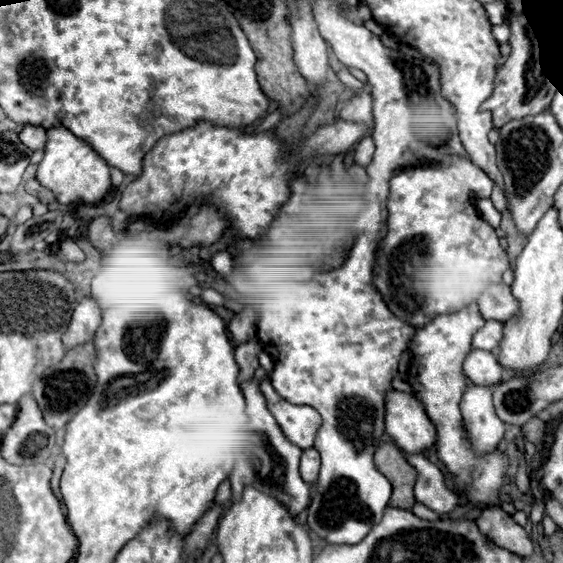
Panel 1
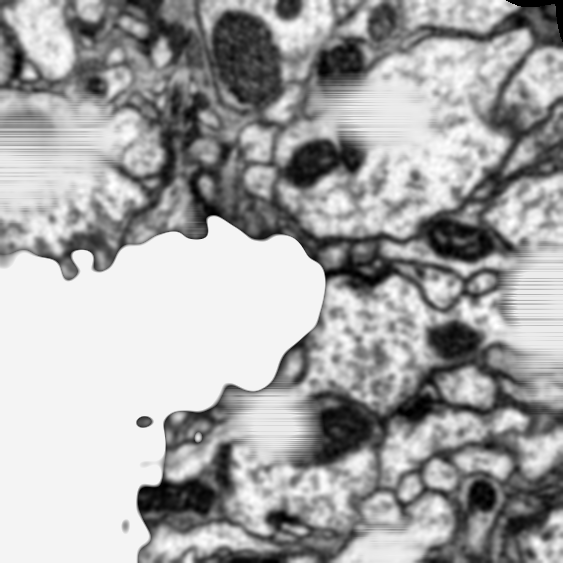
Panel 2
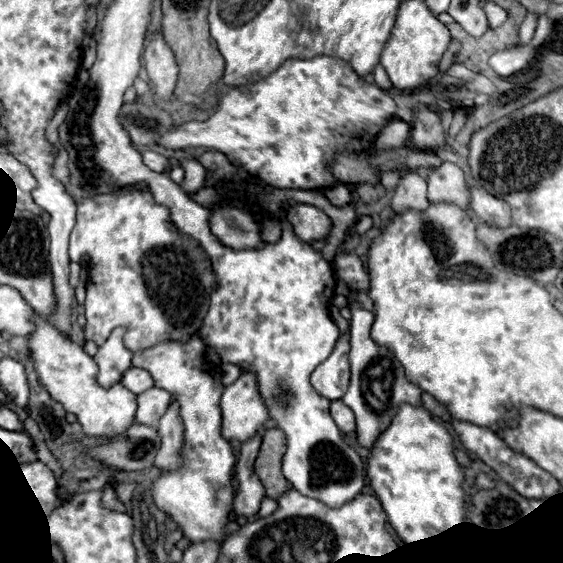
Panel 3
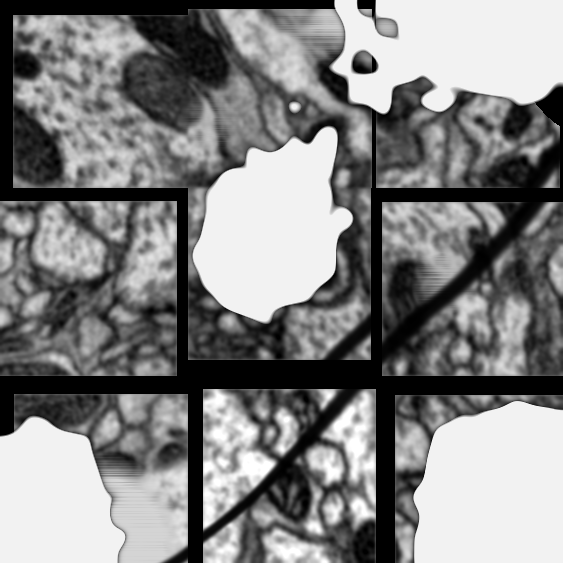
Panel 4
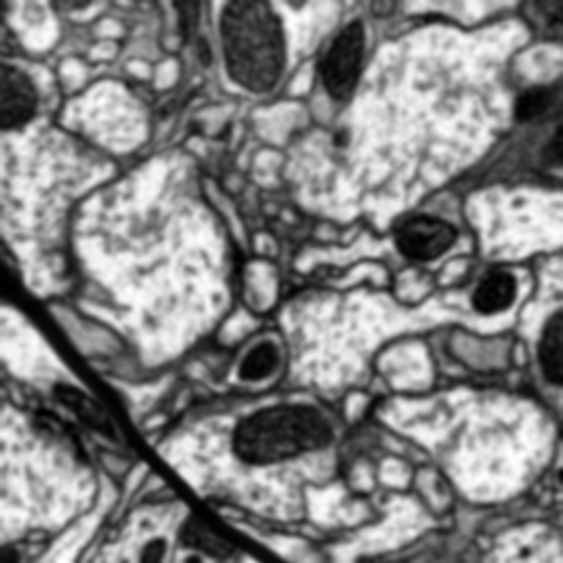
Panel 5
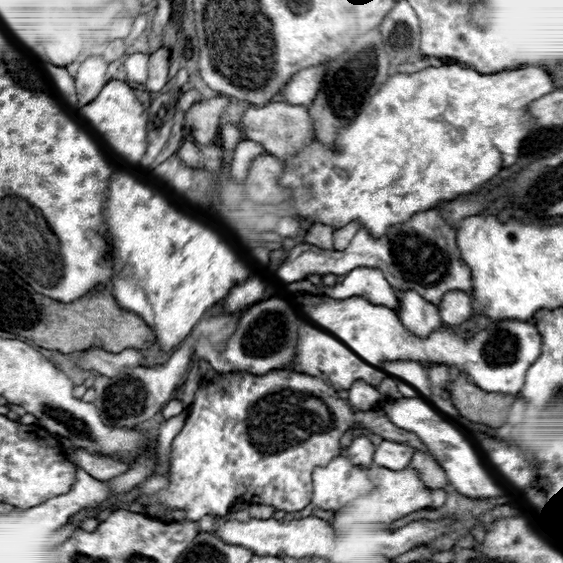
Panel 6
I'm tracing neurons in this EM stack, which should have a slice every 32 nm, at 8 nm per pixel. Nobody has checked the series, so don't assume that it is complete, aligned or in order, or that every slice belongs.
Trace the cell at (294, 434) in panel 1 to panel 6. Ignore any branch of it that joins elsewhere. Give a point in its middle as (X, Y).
(420, 319)

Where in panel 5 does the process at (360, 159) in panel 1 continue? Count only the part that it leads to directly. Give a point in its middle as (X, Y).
(157, 421)

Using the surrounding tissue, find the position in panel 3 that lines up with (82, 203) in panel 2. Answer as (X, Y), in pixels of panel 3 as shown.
(349, 10)

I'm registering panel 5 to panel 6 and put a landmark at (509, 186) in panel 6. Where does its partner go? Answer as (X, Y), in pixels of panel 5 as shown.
(512, 154)

